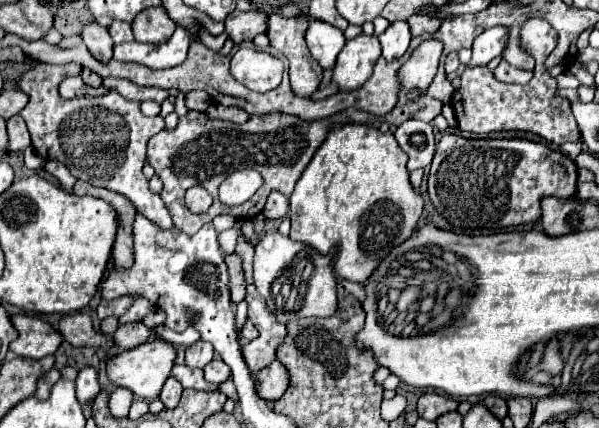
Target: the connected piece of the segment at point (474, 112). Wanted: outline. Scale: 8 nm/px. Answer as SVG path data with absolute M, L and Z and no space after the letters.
M536 62L534 78L526 86L500 82L486 66L467 67L460 78L462 86L454 92L450 102L460 130L470 130L478 134L488 134L494 130L528 130L554 144L578 140L580 130L572 116L570 100L558 98L554 94L556 80L550 76L544 64Z

